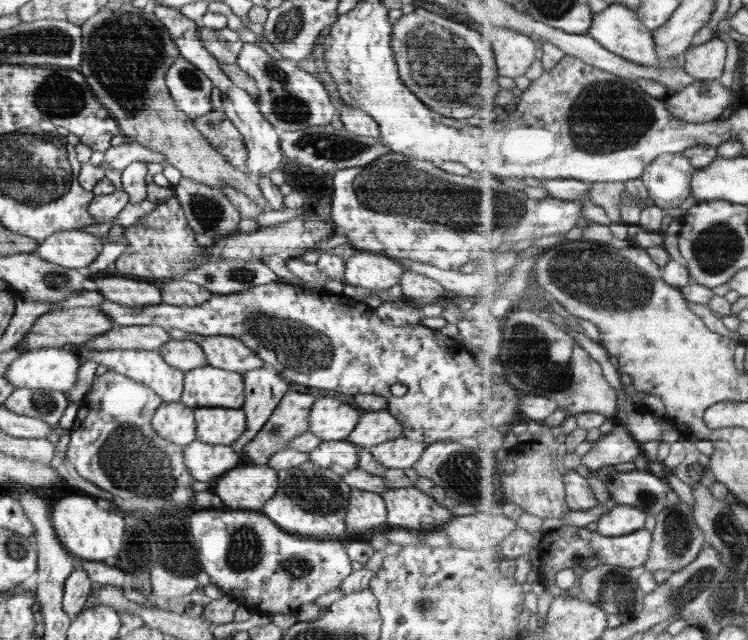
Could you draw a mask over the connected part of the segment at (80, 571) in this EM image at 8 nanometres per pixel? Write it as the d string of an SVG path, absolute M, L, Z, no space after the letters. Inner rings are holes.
M73 567L64 583L63 609L70 618L84 610L84 603L91 596L91 578L82 567Z

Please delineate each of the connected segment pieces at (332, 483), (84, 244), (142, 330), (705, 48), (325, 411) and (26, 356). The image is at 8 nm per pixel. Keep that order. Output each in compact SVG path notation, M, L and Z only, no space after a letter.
M312 461L299 464L286 470L277 471L278 488L276 494L264 503L262 512L287 533L293 533L302 538L319 536L322 540L334 540L336 536L342 536L348 532L345 516L349 507L351 488L332 469L322 468Z
M79 230L55 232L43 240L36 250L40 258L47 260L49 263L58 264L62 268L71 268L74 270L87 271L87 268L94 259L102 252L103 242L91 233Z
M114 326L104 335L96 336L84 344L83 350L146 350L157 351L171 340L167 330L160 326L118 327Z
M718 36L706 44L693 45L686 52L685 69L699 80L720 79L726 74L728 48L730 44Z
M318 397L310 410L308 431L323 441L346 441L362 413L353 404L342 403L336 397Z
M42 348L30 352L23 352L6 369L4 377L15 388L44 389L45 391L60 391L67 396L76 386L76 376L81 363L81 356L74 348Z

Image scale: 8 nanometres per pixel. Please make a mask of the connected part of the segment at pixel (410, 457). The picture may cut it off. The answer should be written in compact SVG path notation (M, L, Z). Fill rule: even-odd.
M398 437L370 447L372 456L388 469L409 469L418 462L426 445Z

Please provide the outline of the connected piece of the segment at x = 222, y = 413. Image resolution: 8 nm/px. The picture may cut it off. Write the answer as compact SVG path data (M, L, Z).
M198 408L194 414L197 439L206 444L230 446L246 428L242 409Z

